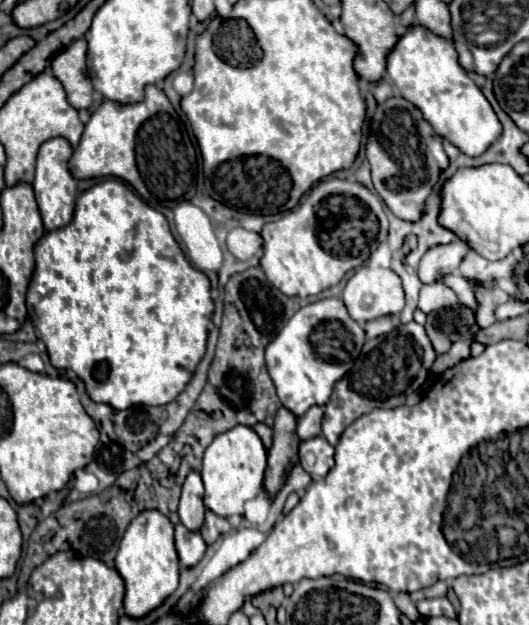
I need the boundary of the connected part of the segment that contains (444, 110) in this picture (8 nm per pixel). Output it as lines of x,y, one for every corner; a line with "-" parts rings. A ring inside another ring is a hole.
412,25
396,43
394,51
388,55
388,65
386,65
386,75
388,79
396,85
398,93
410,101
414,107
418,107
424,115
424,119
432,125
436,135
458,147
462,153
468,157
480,157
502,133
502,125
484,97
484,93
476,87
476,83
464,73
464,69
458,63
458,53
450,41
444,41
442,37
432,37
428,29
420,29
420,25

